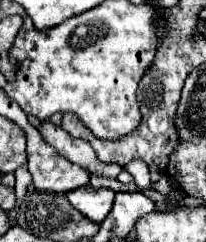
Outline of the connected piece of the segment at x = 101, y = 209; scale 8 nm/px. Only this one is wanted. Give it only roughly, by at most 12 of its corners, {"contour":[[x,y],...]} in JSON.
{"contour":[[77,188],[65,196],[101,224],[113,208],[113,190]]}

